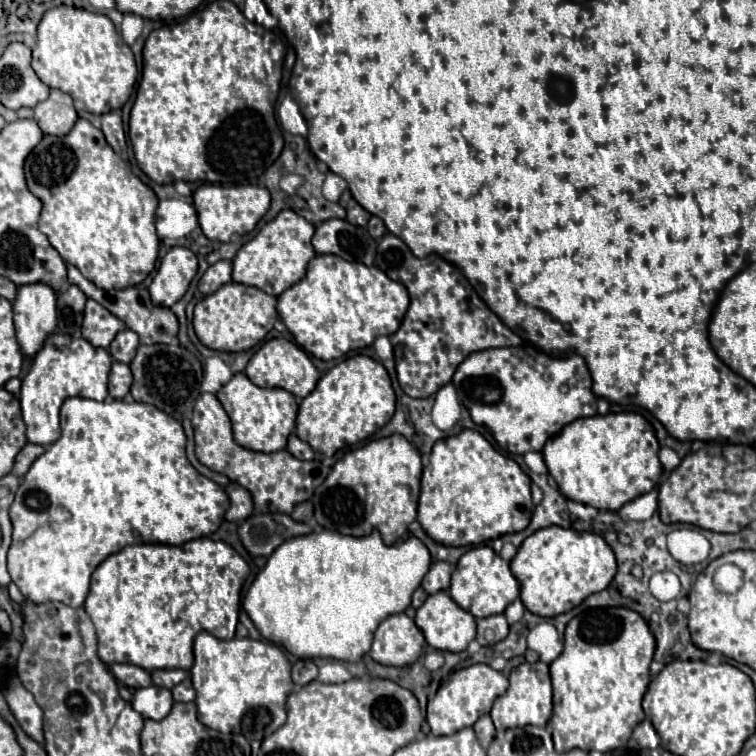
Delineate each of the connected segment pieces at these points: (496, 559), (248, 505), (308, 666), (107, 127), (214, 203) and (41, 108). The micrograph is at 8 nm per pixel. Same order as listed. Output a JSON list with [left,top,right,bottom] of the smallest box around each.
[[452,546,520,618],[224,482,254,522],[292,660,318,686],[100,112,126,154],[194,184,270,242],[34,90,78,136]]

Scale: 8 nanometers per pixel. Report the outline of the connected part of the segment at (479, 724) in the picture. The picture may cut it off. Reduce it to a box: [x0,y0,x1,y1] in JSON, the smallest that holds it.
[474,714,494,748]

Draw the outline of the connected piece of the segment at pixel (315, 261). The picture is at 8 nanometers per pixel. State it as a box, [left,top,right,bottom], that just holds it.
[278,256,408,360]

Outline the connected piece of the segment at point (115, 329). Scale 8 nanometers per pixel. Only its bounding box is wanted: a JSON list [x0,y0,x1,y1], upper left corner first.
[82,300,126,348]

